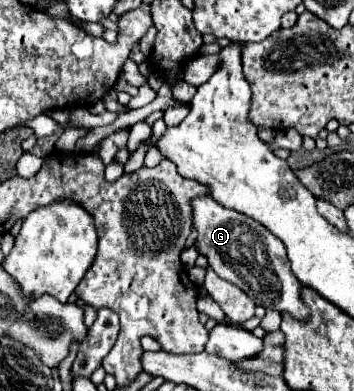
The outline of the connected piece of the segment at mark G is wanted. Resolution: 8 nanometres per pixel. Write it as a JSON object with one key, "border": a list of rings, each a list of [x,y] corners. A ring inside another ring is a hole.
{"border":[[[201,196],[191,202],[193,226],[197,228],[197,248],[207,256],[209,266],[227,282],[239,286],[257,306],[289,312],[295,318],[307,318],[309,310],[299,296],[299,280],[291,274],[283,242],[275,238],[263,224],[251,216],[219,206],[211,196]]]}

